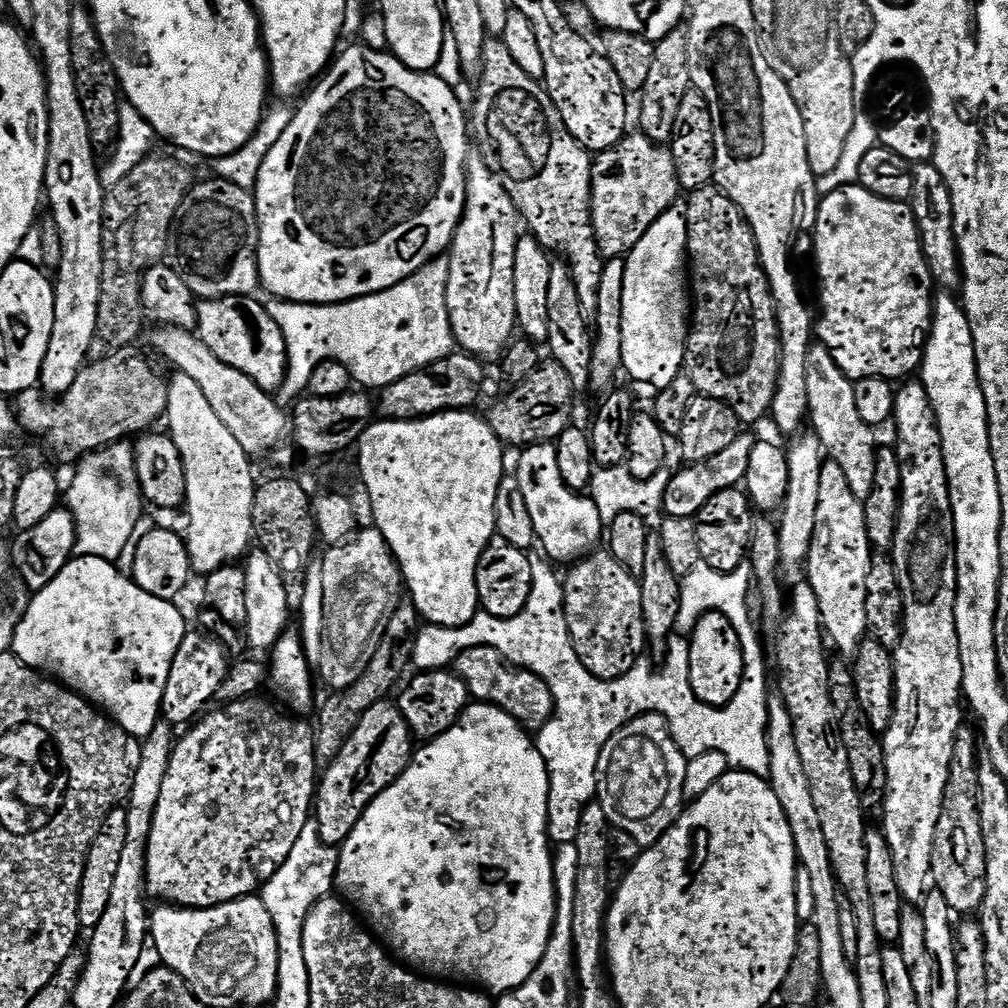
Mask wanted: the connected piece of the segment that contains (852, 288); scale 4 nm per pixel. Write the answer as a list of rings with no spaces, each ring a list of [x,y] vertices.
[[[860,183],[847,184],[819,201],[820,209],[816,212],[816,268],[820,271],[820,308],[824,311],[824,317],[819,317],[814,332],[819,343],[825,344],[838,366],[848,376],[849,380],[865,380],[878,377],[880,380],[899,381],[917,371],[924,363],[924,346],[928,343],[928,332],[932,328],[932,306],[934,303],[934,281],[928,263],[924,257],[924,251],[920,245],[920,231],[916,225],[916,219],[911,207],[907,203],[898,200],[878,198],[878,194],[870,194]]]

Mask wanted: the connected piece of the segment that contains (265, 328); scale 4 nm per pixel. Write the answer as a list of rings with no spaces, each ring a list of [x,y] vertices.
[[[223,296],[217,300],[200,300],[196,305],[196,327],[200,340],[226,362],[226,366],[234,366],[234,370],[242,370],[269,394],[279,393],[284,384],[284,376],[288,372],[288,351],[286,338],[270,318],[267,307],[259,304],[252,296]]]

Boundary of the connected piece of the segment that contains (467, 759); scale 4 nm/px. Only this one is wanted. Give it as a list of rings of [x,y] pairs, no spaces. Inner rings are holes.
[[[469,703],[452,728],[440,737],[421,743],[413,751],[412,760],[406,770],[386,790],[382,790],[382,794],[378,794],[374,802],[370,802],[358,826],[354,826],[354,830],[344,839],[339,849],[335,887],[348,904],[356,900],[356,904],[364,908],[368,916],[372,916],[370,924],[376,924],[375,935],[382,941],[384,948],[395,953],[405,965],[411,966],[417,973],[437,982],[475,986],[492,994],[513,992],[515,988],[521,988],[532,971],[540,965],[540,959],[544,956],[548,940],[552,936],[552,925],[556,922],[554,852],[548,837],[547,804],[548,771],[546,762],[537,753],[533,737],[524,731],[523,726],[513,716],[506,714],[506,710],[493,704]]]

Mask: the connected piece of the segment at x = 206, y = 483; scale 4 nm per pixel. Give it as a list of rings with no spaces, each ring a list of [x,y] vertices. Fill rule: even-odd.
[[[176,372],[173,377],[168,380],[166,432],[182,454],[182,466],[186,466],[188,557],[193,573],[207,574],[245,559],[248,543],[254,540],[252,515],[258,480],[252,477],[253,461],[248,452],[238,446],[238,438],[218,419],[195,376]]]

